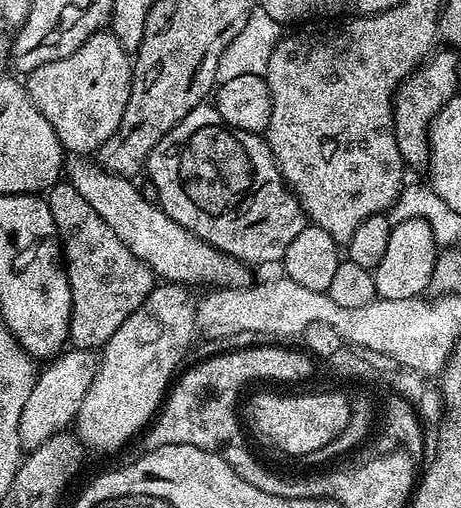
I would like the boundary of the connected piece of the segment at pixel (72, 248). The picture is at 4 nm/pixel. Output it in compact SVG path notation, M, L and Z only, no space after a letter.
M55 183L51 190L46 192L45 198L59 236L61 259L65 264L71 290L71 316L67 334L70 346L76 351L102 349L109 337L113 337L113 333L117 333L129 316L143 304L145 297L149 297L152 287L156 286L156 276L152 275L142 261L133 257L133 253L129 253L125 245L121 245L117 233L113 233L113 229L109 229L109 225L105 225L101 217L97 217L97 209L93 209L93 205L89 205L89 201L85 201L85 197L81 197L81 193L77 193L77 189L73 189L71 183Z

